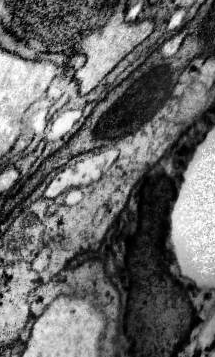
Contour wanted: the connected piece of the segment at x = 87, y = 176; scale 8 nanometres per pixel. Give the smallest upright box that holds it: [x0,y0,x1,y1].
[42,148,118,200]

